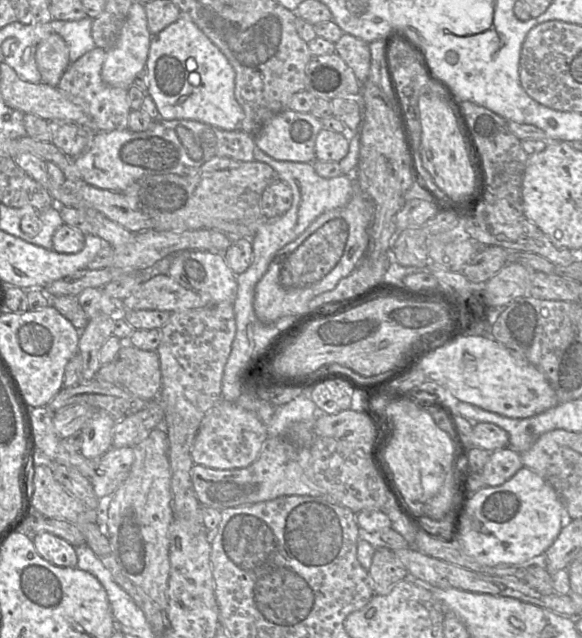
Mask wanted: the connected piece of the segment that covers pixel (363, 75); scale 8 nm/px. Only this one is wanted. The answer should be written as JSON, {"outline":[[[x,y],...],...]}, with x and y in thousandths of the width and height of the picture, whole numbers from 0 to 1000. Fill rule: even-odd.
{"outline":[[[591,52],[576,66],[576,82],[607,110],[619,132],[632,125],[637,100],[634,67]]]}

